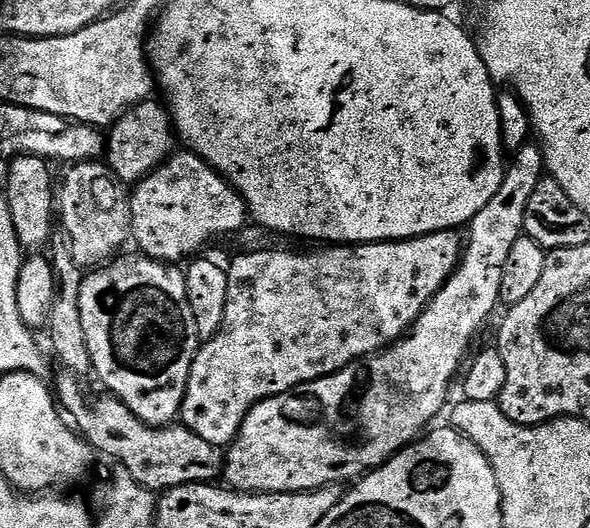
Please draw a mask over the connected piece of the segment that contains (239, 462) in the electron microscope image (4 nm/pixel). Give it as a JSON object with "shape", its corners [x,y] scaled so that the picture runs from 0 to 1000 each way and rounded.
{"shape":[[[893,271],[878,288],[868,290],[856,322],[856,335],[839,367],[839,375],[832,375],[832,383],[825,383],[825,390],[819,390],[819,398],[812,398],[812,405],[805,405],[805,413],[797,417],[792,426],[795,455],[792,447],[785,462],[785,483],[780,500],[775,502],[775,513],[747,544],[744,557],[737,557],[737,564],[720,581],[720,591],[707,604],[707,612],[673,650],[659,653],[658,659],[647,659],[644,667],[632,667],[627,674],[619,674],[614,682],[605,682],[602,688],[575,699],[573,705],[563,705],[559,712],[549,712],[539,720],[522,720],[519,727],[507,729],[495,742],[481,742],[471,750],[454,750],[449,758],[439,759],[415,786],[415,795],[408,801],[408,813],[403,814],[402,828],[395,831],[393,841],[386,843],[385,854],[380,858],[380,915],[405,932],[525,932],[529,924],[544,924],[551,917],[578,917],[586,913],[585,909],[592,909],[590,913],[603,911],[614,896],[624,898],[634,886],[646,884],[654,871],[664,867],[681,848],[702,839],[736,801],[732,795],[746,784],[747,771],[753,769],[754,756],[761,750],[761,725],[766,723],[768,710],[775,705],[775,695],[778,695],[776,705],[783,695],[785,684],[790,680],[788,665],[793,663],[795,650],[807,640],[808,627],[822,614],[822,604],[841,583],[846,583],[849,544],[853,542],[853,504],[859,504],[859,489],[866,483],[866,466],[873,466],[873,458],[886,443],[893,383],[900,375],[902,364],[907,362],[907,352],[914,352],[914,345],[925,331],[925,326],[924,294],[919,292],[915,278],[908,271]]]}

